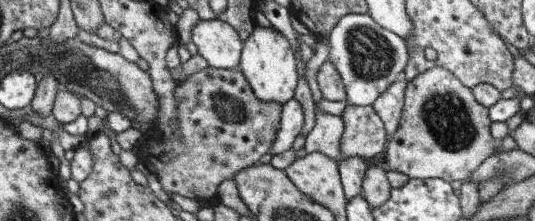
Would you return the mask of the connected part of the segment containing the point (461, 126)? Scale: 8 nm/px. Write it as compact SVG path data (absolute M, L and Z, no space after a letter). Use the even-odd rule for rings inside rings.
M434 67L407 83L399 127L386 143L387 163L391 170L408 175L410 179L439 178L448 182L464 181L493 155L499 144L490 132L491 124L488 108L483 107L474 98L472 89L461 83L448 69Z

